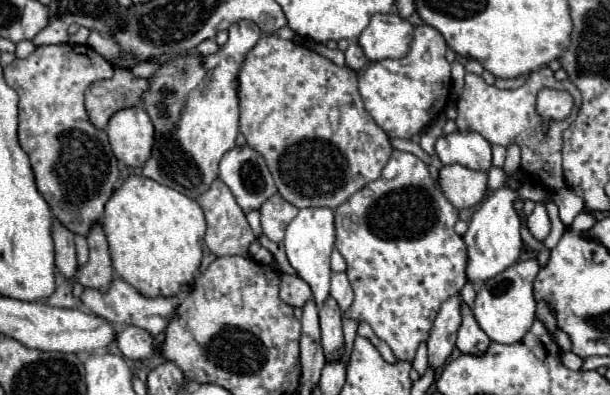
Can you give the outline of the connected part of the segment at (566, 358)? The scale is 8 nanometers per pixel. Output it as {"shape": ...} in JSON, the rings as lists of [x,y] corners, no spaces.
{"shape":[[[573,351],[563,353],[563,357],[561,357],[561,359],[563,359],[563,365],[565,365],[565,367],[569,367],[569,369],[573,369],[573,371],[579,371],[579,369],[583,367],[583,361],[585,361],[585,359],[581,359],[579,355],[575,355]]]}

